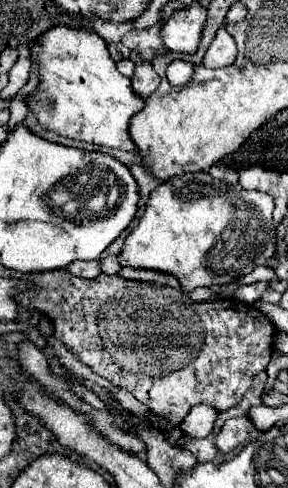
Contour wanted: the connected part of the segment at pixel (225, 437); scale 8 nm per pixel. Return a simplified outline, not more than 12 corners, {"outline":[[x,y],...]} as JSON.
{"outline":[[228,419],[216,445],[222,453],[260,435],[252,421]]}

